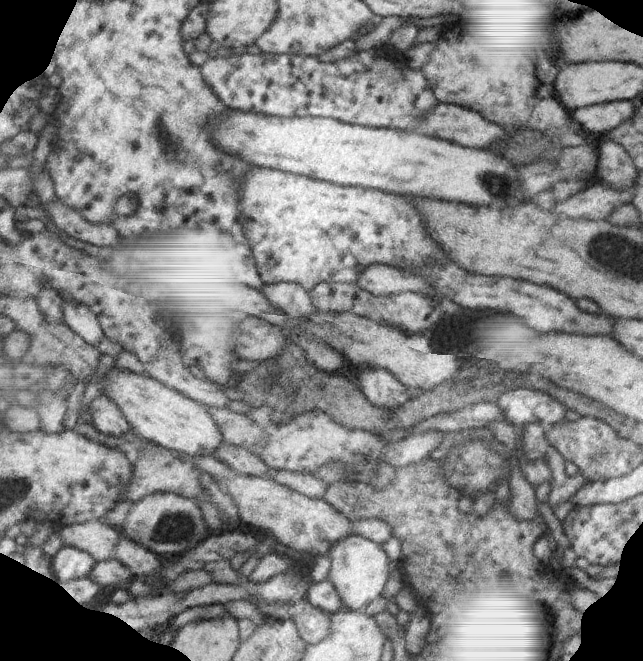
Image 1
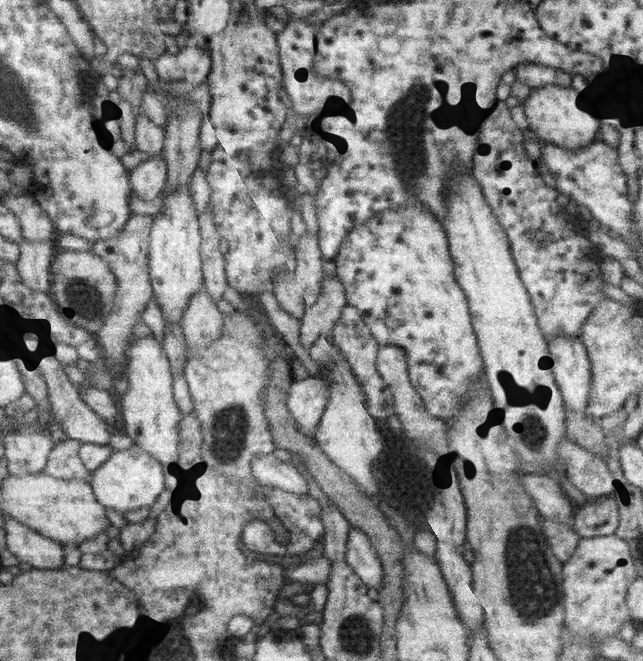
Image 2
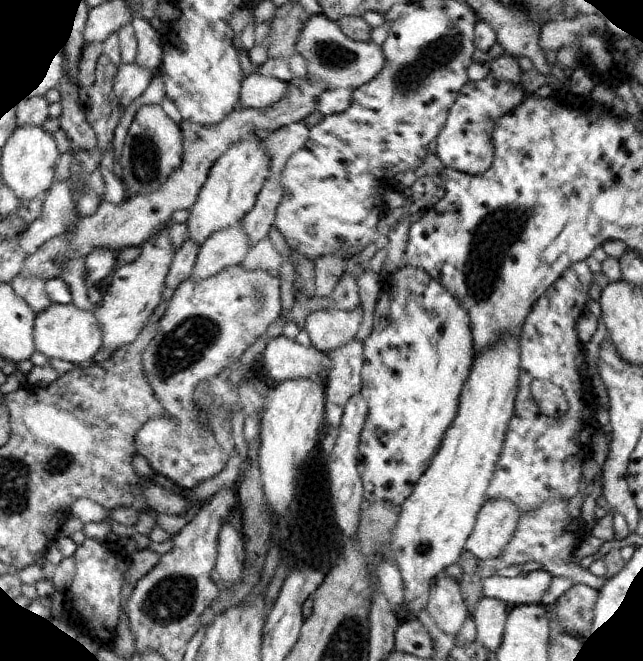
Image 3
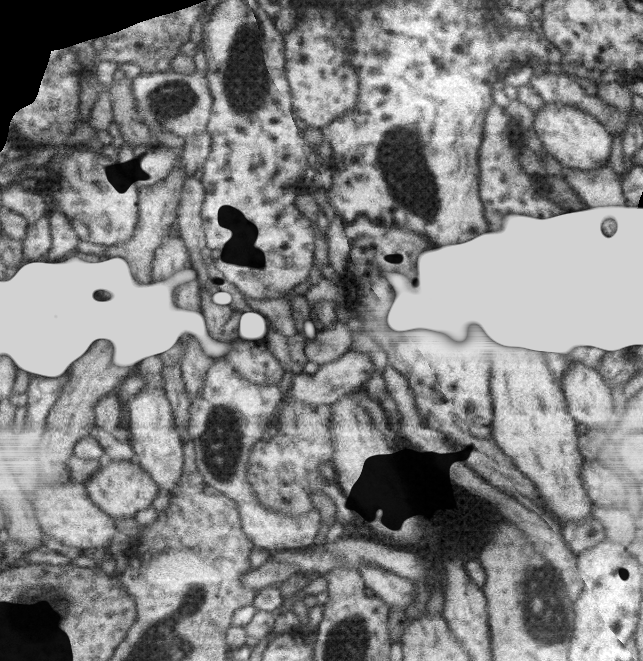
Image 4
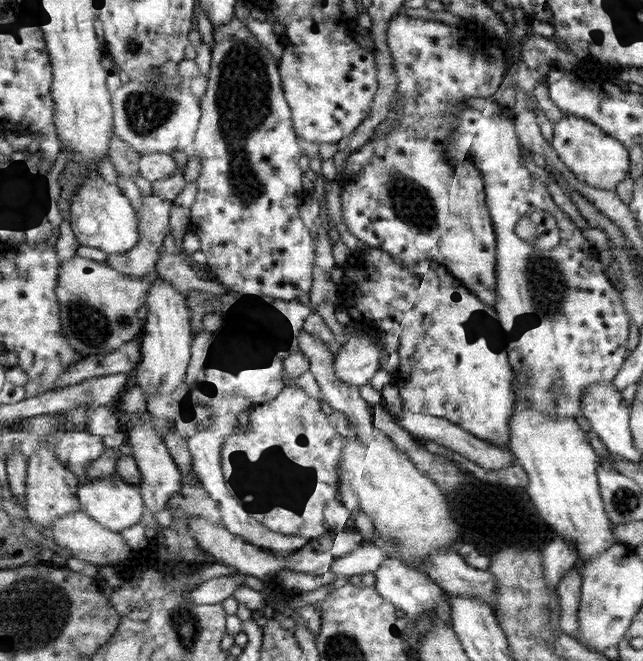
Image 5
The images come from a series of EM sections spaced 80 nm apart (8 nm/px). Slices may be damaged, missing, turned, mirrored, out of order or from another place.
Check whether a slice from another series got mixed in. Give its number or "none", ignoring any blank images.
none

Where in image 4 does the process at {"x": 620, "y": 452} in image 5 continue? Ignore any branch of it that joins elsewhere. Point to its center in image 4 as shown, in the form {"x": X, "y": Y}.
{"x": 589, "y": 399}

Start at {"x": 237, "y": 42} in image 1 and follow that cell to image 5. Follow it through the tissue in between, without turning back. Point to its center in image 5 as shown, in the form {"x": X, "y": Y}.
{"x": 593, "y": 157}

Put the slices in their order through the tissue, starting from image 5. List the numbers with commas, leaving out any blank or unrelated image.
5, 4, 3, 2, 1

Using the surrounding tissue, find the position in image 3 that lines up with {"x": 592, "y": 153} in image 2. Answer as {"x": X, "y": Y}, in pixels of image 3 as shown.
{"x": 641, "y": 364}

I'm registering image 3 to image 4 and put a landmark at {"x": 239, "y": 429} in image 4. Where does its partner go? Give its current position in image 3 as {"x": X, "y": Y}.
{"x": 204, "y": 346}

